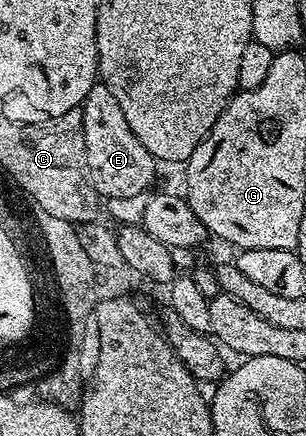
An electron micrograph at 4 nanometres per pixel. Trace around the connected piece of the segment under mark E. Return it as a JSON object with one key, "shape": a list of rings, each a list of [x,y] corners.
{"shape":[[[97,80],[86,92],[81,110],[82,136],[85,137],[85,168],[94,190],[101,199],[136,198],[143,190],[153,189],[158,159],[134,136],[126,115],[122,112],[114,92]]]}

